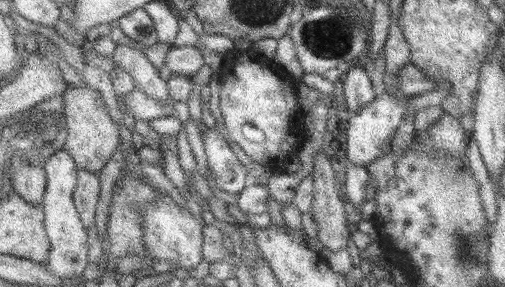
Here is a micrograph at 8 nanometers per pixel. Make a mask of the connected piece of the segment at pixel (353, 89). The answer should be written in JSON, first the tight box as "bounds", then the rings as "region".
{"bounds":[343,65,376,112],"region":[[[361,65],[344,72],[343,88],[348,105],[348,112],[359,112],[376,99],[376,91],[371,82],[368,68]]]}

